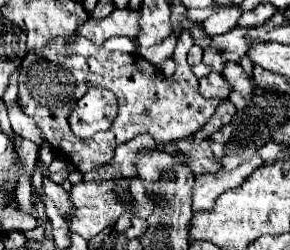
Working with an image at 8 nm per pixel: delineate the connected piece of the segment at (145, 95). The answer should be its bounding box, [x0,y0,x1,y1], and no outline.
[18,34,220,172]

